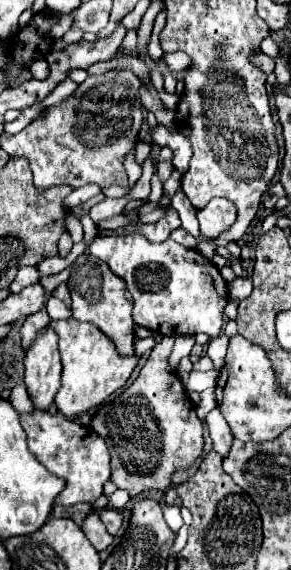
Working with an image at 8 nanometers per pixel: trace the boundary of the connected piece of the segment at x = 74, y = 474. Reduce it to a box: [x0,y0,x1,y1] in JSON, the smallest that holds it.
[19,412,111,506]

